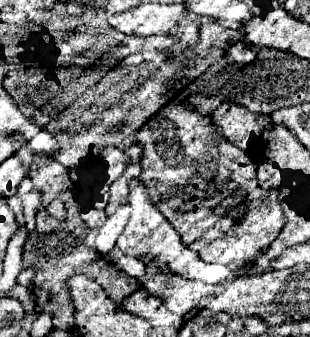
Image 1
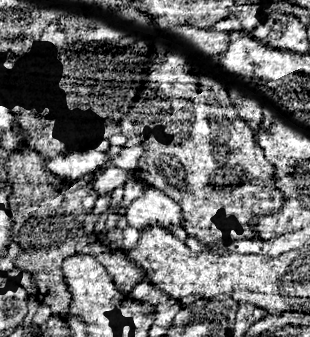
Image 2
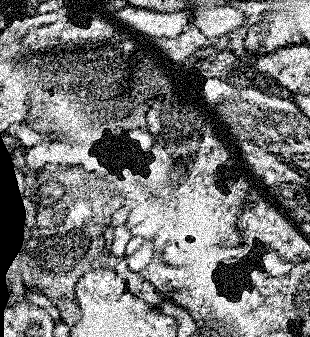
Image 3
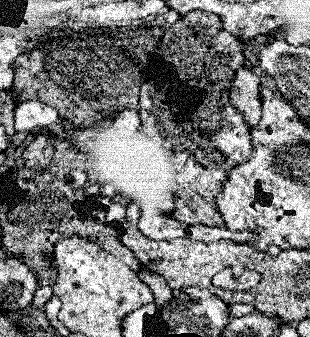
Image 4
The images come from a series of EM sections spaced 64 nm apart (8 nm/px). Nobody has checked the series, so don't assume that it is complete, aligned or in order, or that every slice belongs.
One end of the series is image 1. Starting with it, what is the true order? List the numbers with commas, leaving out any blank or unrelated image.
1, 2, 3, 4

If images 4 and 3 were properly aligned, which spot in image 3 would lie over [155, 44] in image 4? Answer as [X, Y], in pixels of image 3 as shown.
[123, 59]

